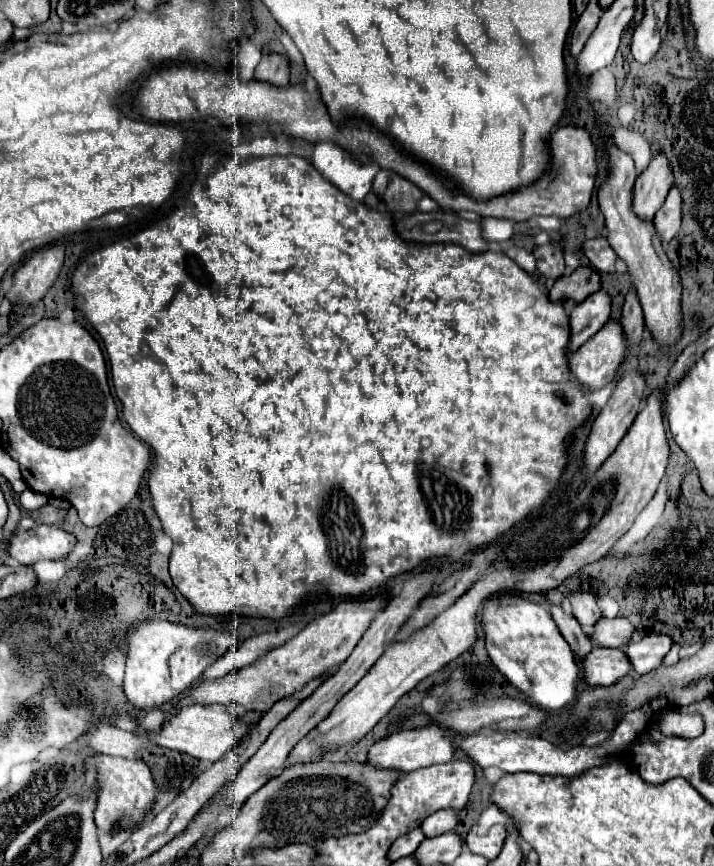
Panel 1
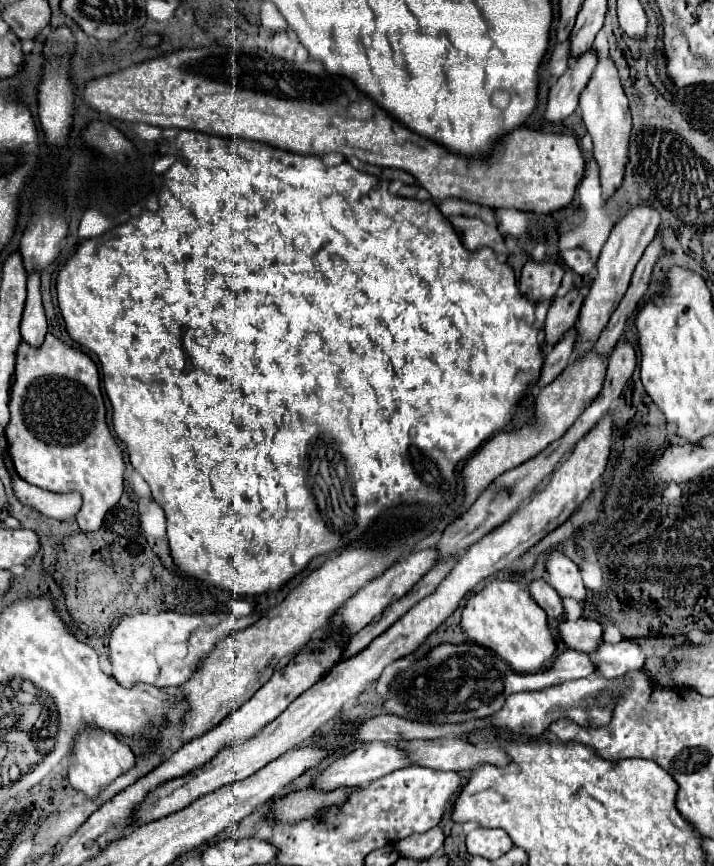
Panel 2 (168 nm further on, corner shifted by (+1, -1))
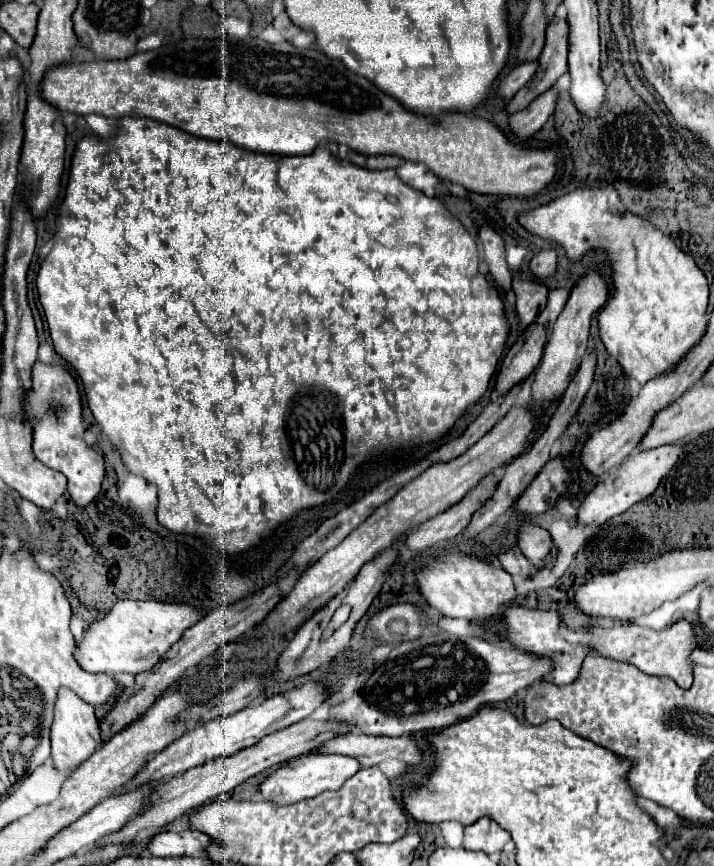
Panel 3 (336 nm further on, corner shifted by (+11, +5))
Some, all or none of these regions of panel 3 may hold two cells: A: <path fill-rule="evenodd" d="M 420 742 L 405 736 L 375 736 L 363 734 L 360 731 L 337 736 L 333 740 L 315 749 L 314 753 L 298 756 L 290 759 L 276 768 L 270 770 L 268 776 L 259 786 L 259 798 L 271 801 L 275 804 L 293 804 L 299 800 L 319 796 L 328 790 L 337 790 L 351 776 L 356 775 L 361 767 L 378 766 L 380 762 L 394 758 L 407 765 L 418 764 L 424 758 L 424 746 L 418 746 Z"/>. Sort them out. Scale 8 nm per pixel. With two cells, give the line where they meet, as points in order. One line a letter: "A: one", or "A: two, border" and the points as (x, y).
A: two, border (315, 752), (352, 755), (359, 761), (361, 766)

